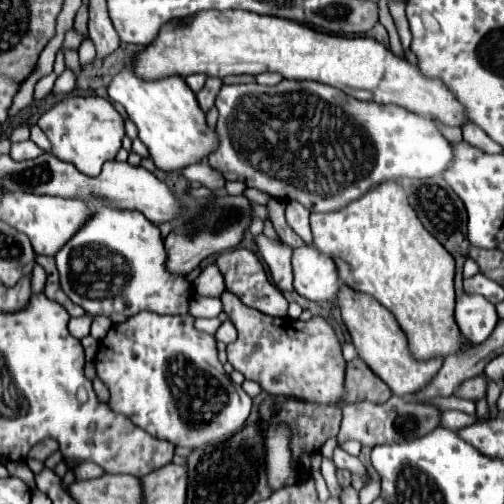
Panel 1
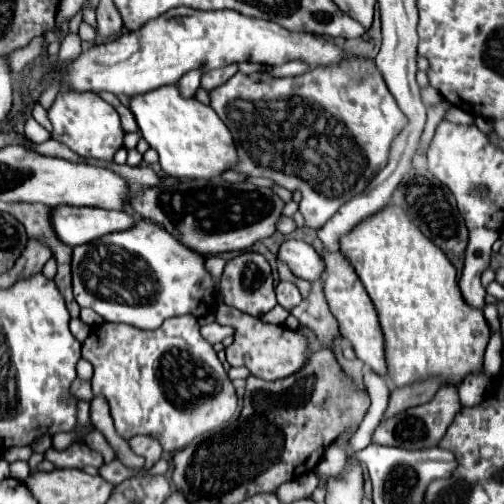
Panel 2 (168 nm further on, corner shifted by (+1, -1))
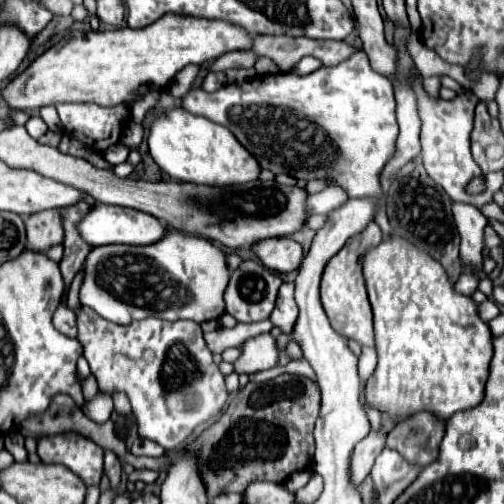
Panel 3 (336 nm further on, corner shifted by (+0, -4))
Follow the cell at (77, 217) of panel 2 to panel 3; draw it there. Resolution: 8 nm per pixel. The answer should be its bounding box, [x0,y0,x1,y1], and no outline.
[78,204,166,246]

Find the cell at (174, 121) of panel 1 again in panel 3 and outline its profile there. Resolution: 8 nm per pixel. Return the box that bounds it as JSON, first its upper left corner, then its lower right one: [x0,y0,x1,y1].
[148,106,260,186]

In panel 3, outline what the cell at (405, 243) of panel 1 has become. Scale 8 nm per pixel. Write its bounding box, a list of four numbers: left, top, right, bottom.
[364,236,492,422]

